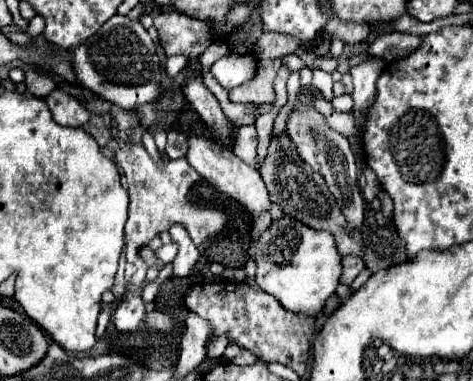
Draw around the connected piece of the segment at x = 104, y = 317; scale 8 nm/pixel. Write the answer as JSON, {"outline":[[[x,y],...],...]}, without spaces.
{"outline":[[[124,298],[120,299],[117,302],[112,302],[112,303],[106,304],[102,308],[102,310],[98,316],[98,320],[97,320],[97,329],[95,332],[96,339],[100,339],[103,336],[103,334],[105,333],[105,330],[107,328],[111,314],[122,303],[123,300],[124,300]]]}

